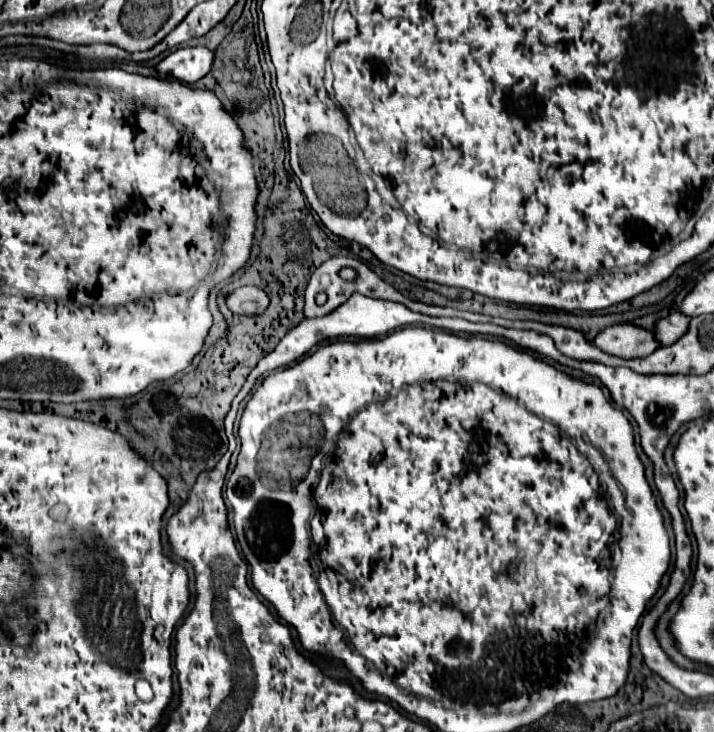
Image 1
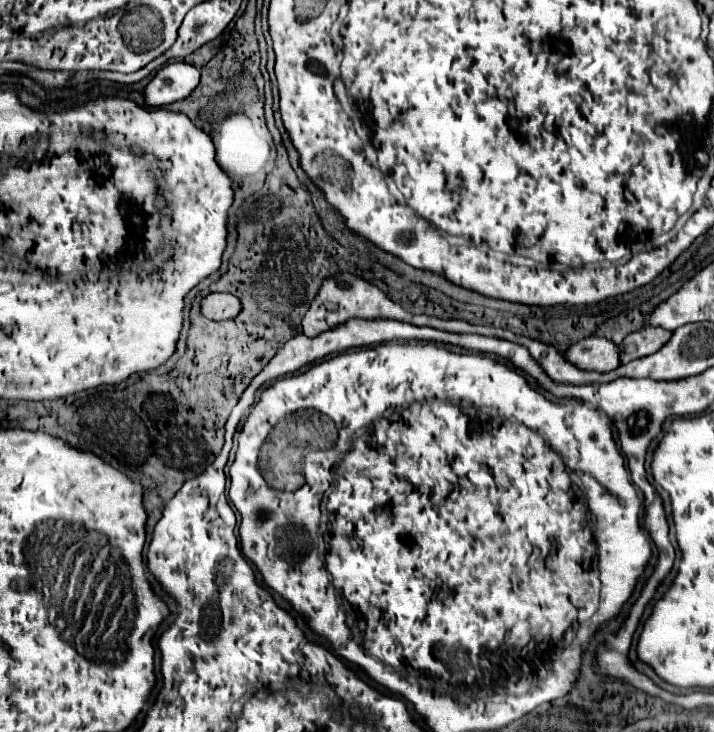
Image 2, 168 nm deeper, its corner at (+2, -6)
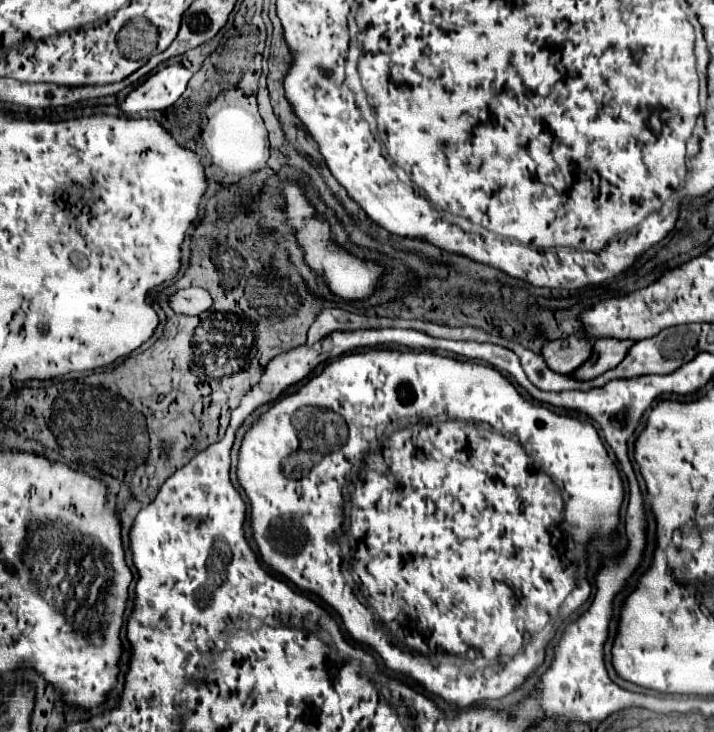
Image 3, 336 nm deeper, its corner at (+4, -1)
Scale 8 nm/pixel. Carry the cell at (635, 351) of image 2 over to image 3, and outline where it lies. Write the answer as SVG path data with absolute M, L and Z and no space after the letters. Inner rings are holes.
M597 339L593 343L593 351L591 357L577 369L573 371L573 379L595 379L597 375L617 367L621 363L621 359L625 357L629 345L633 341L619 341L619 339Z

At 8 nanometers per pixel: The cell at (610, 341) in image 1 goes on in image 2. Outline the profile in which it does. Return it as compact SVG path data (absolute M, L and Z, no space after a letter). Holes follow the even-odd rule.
M589 336L579 340L565 352L565 356L569 362L577 364L583 370L609 372L621 364L619 344L599 336Z

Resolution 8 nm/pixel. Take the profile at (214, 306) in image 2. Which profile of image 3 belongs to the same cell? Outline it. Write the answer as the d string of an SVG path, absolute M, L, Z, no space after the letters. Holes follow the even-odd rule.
M189 287L189 289L179 289L169 295L169 307L175 313L181 315L201 315L211 307L211 295L205 289L199 287Z

